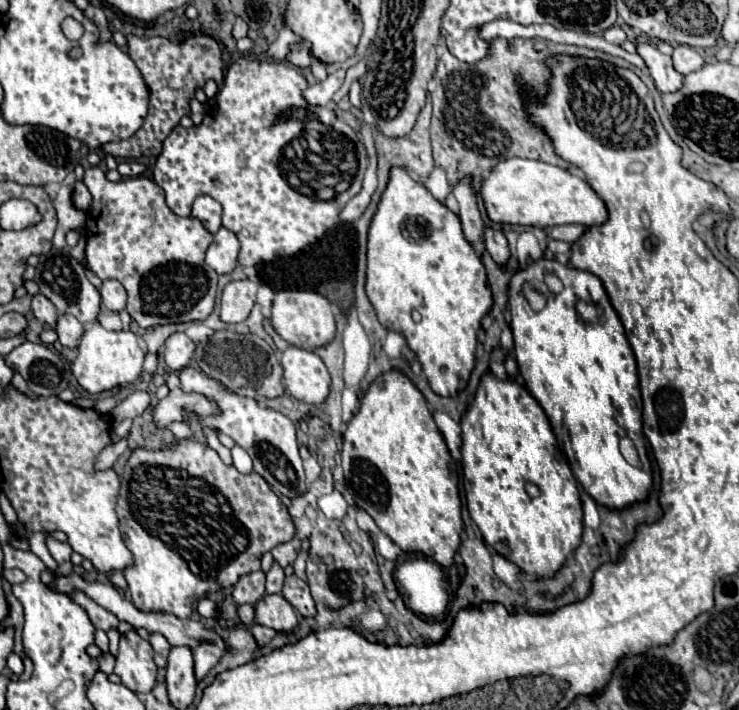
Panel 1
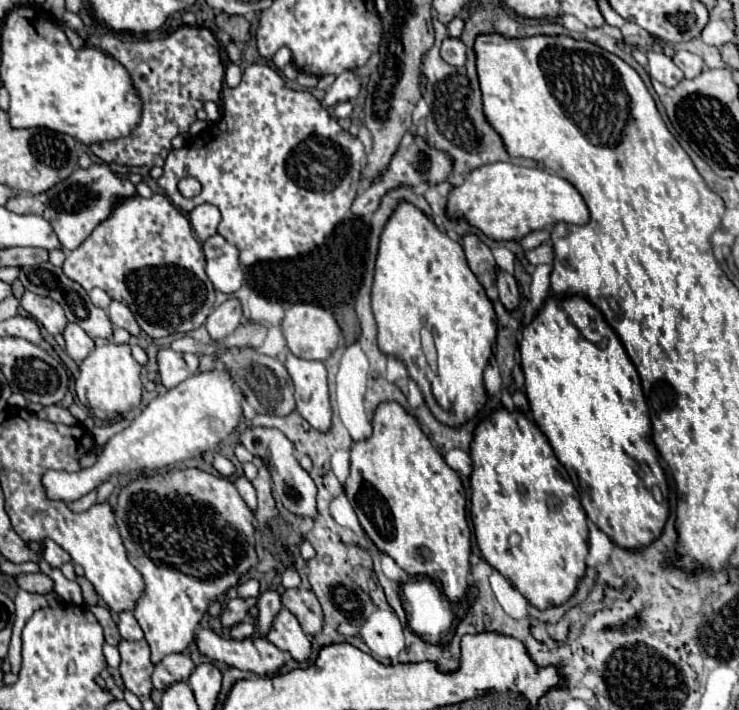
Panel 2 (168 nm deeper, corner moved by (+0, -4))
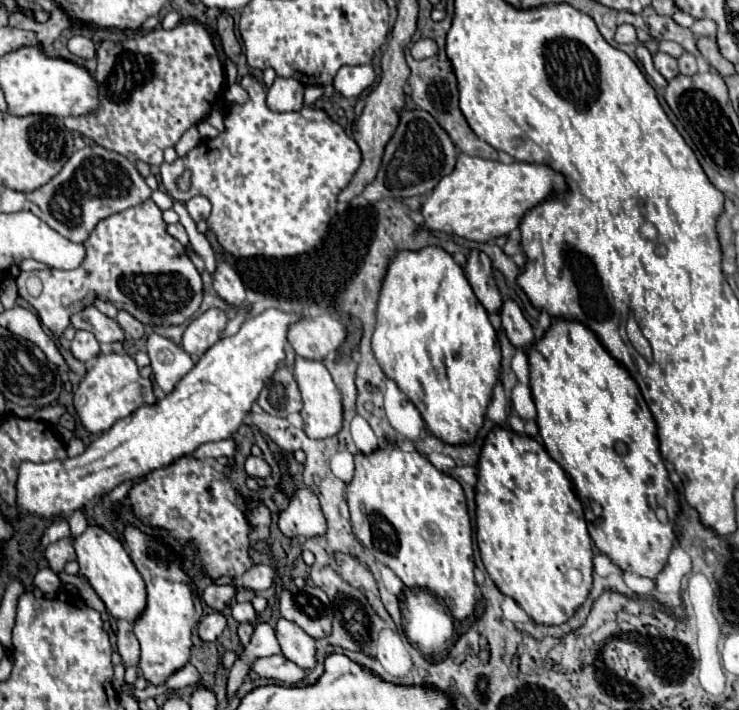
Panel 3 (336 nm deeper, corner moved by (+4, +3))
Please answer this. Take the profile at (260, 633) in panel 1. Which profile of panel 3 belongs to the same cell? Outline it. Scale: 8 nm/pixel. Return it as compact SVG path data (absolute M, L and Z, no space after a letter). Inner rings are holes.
M284 655L260 657L260 659L254 661L252 671L256 671L260 677L284 681L288 685L296 685L304 677L304 671L296 663L288 661Z

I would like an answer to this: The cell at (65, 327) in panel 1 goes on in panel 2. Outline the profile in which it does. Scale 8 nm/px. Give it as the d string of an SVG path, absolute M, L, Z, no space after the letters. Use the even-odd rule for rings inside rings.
M76 324L66 326L64 340L66 340L66 352L76 364L80 364L94 350L92 338L82 328L76 328Z

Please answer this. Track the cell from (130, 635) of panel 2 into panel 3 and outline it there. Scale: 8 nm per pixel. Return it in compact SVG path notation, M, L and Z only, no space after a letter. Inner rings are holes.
M118 619L116 637L118 637L118 653L122 655L122 663L126 667L136 665L140 659L140 645L136 641L136 635L132 633L132 625L124 619Z

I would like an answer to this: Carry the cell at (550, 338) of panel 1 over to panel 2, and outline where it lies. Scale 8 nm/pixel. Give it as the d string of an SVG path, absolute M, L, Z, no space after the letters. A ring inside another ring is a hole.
M550 296L538 316L522 328L520 360L532 418L550 442L560 464L570 472L570 480L582 498L588 518L620 548L638 552L650 546L660 538L670 510L666 502L658 504L654 500L652 486L660 484L662 494L668 496L668 484L652 442L652 424L640 376L618 336L586 298L570 296L552 300Z

